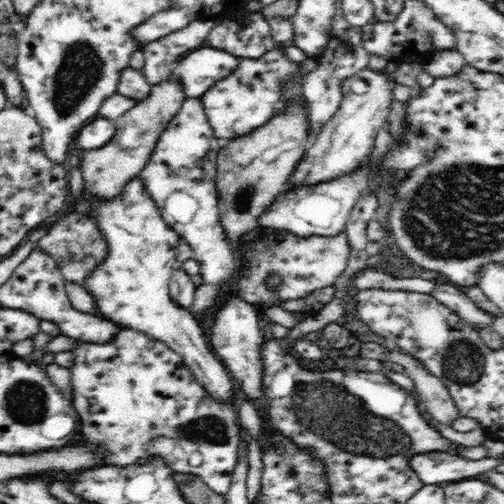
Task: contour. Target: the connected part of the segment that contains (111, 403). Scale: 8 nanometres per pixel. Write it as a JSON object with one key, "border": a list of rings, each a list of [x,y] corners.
{"border":[[[120,327],[118,332],[105,343],[92,343],[77,340],[73,349],[74,364],[69,368],[72,377],[72,406],[74,407],[79,423],[82,423],[82,432],[79,435],[82,440],[87,440],[105,454],[105,464],[118,466],[126,465],[143,465],[146,461],[154,460],[154,458],[162,458],[166,467],[172,468],[176,473],[194,474],[217,494],[226,496],[226,492],[230,490],[234,468],[239,462],[239,447],[241,446],[241,426],[239,424],[239,414],[235,414],[232,402],[220,402],[215,398],[211,398],[202,385],[194,378],[192,371],[183,362],[183,358],[174,352],[167,344],[160,340],[150,340],[150,337],[143,332],[131,328]]]}

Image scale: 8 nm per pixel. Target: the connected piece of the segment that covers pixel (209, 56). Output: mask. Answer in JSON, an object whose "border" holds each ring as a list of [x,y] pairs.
{"border":[[[210,46],[189,51],[179,59],[170,80],[182,84],[186,98],[201,97],[238,69],[242,58]]]}

